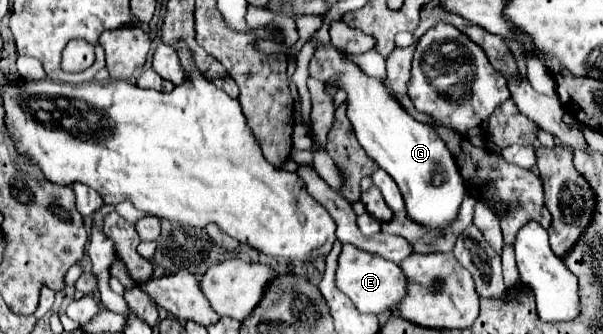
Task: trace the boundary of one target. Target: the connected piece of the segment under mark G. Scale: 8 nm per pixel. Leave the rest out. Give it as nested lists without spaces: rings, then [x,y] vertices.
[[[331,41],[315,45],[315,53],[309,63],[309,75],[323,83],[333,83],[337,89],[345,91],[347,119],[353,125],[359,145],[383,171],[393,177],[401,189],[409,217],[433,229],[449,225],[453,217],[457,217],[465,195],[465,185],[457,165],[453,163],[453,155],[437,131],[415,121],[391,95],[391,89],[383,79],[367,75],[349,59],[345,51],[333,47]]]

